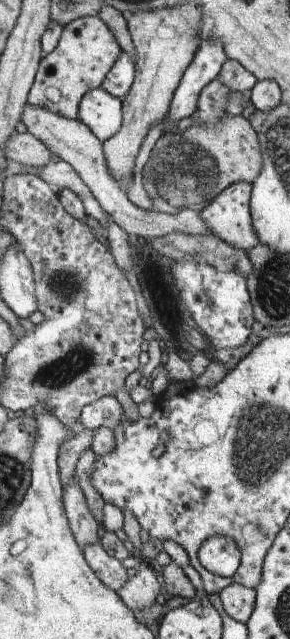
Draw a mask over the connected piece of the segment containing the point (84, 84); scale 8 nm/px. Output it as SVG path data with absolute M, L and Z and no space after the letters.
M97 16L80 17L69 22L63 27L57 48L51 54L47 54L47 57L43 58L42 65L39 66L37 78L29 95L30 106L42 107L67 119L78 119L78 104L81 103L83 96L102 86L121 54L122 49L113 32Z

